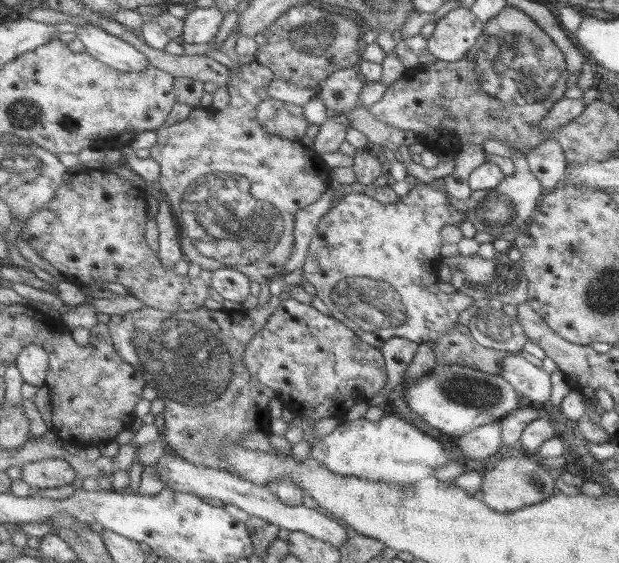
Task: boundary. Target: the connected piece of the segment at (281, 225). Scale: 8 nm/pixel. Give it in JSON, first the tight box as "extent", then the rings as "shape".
{"extent":[151,61,331,283],"shape":[[[257,61],[251,63],[251,65],[241,65],[240,69],[233,69],[232,71],[232,78],[227,85],[232,95],[231,105],[224,110],[217,110],[215,107],[195,108],[194,113],[189,117],[191,123],[183,121],[181,125],[161,128],[157,131],[159,142],[151,148],[151,154],[161,165],[160,187],[167,200],[173,205],[175,213],[177,213],[183,235],[183,249],[192,266],[211,272],[222,268],[237,268],[238,271],[245,272],[245,275],[249,276],[253,281],[262,283],[267,282],[266,279],[277,280],[278,273],[282,273],[283,276],[289,273],[287,263],[291,261],[291,256],[295,253],[298,211],[314,205],[331,189],[331,167],[325,163],[315,147],[309,148],[299,140],[285,139],[284,137],[279,137],[279,135],[267,133],[263,129],[263,125],[259,121],[258,109],[263,101],[270,98],[269,85],[276,79],[275,73],[269,67]]]}

